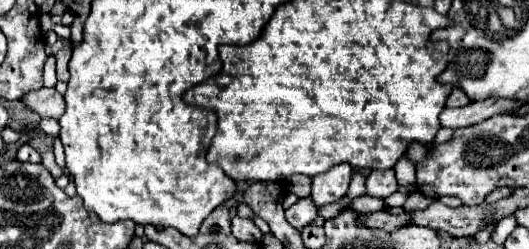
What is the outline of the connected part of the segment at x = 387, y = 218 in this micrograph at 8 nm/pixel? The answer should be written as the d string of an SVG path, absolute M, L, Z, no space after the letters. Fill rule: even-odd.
M382 210L382 212L370 214L370 216L364 214L364 224L372 226L372 228L384 228L386 232L394 232L394 230L398 230L398 228L404 228L406 224L412 224L412 220L410 220L408 212L402 212L402 214L394 216L394 214L390 214L390 212Z

